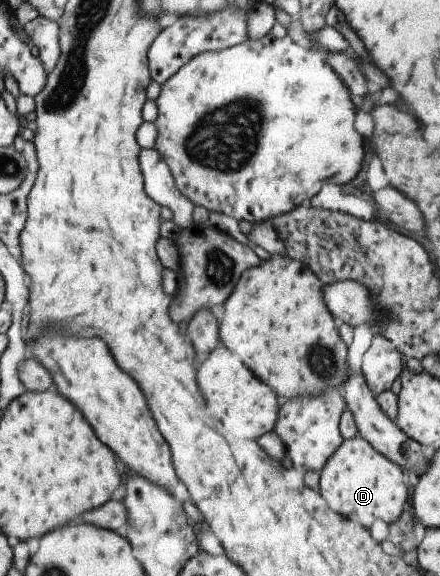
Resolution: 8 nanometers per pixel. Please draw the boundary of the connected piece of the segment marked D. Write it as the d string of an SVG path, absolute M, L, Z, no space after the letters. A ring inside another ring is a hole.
M358 434L343 439L338 448L332 452L328 460L318 471L318 492L326 500L328 508L350 518L354 522L370 528L375 520L383 520L386 524L394 522L402 510L402 504L408 498L410 488L402 482L400 467L371 448Z

